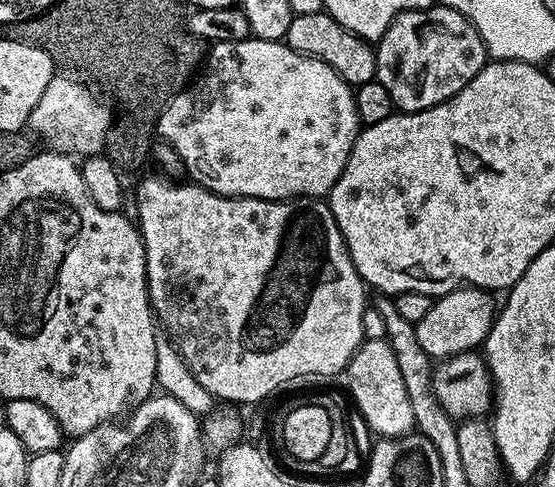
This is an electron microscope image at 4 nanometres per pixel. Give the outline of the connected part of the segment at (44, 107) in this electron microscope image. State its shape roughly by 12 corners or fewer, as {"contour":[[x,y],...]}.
{"contour":[[55,75],[30,115],[55,152],[103,151],[110,116]]}

